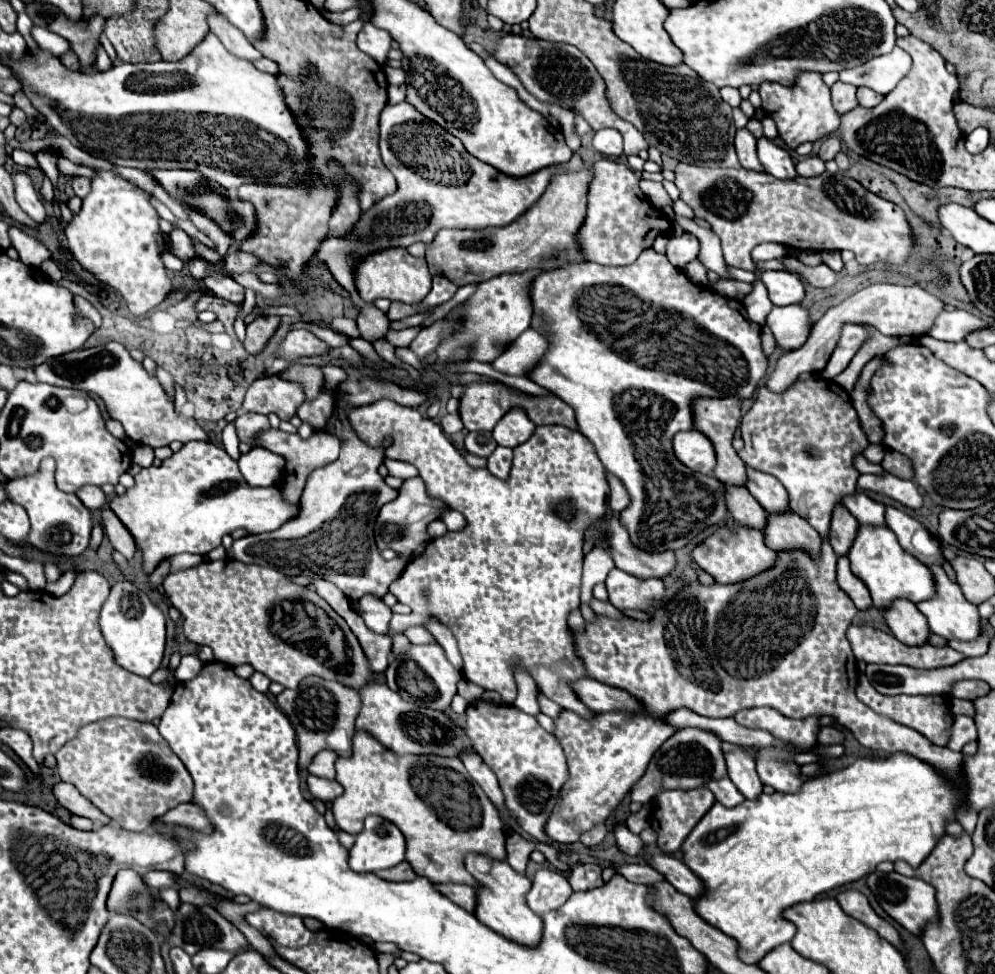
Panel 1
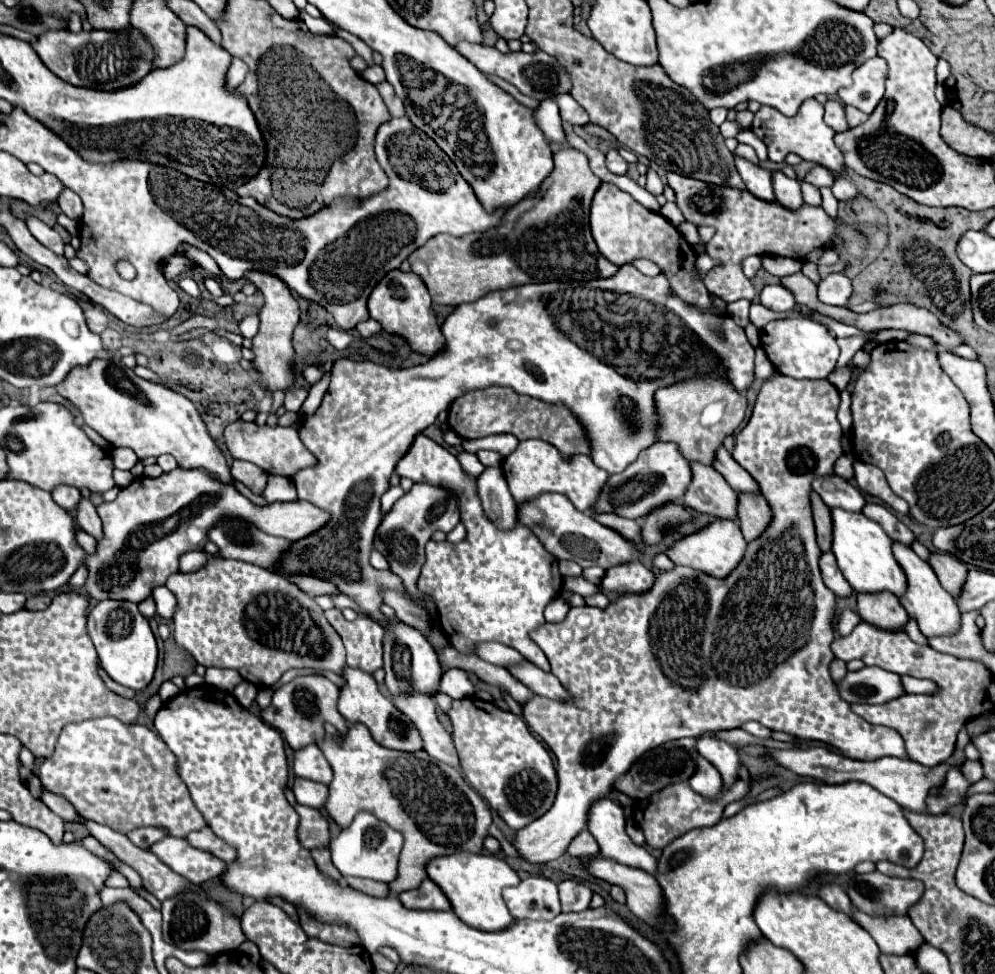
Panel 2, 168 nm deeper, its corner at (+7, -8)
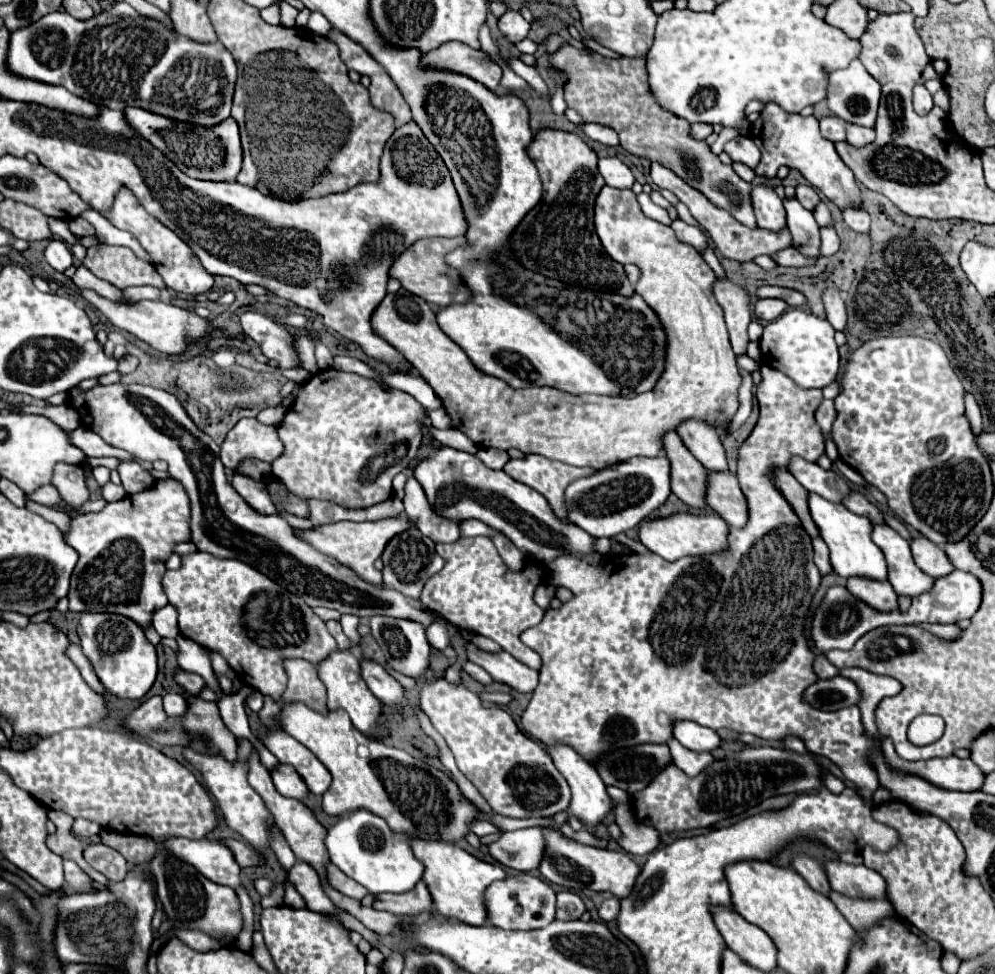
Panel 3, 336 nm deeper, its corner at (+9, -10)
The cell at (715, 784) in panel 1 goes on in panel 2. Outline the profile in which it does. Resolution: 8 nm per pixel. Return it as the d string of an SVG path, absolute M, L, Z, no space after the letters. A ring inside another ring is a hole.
M704 757L698 759L698 769L696 775L690 779L690 787L700 793L702 797L716 801L722 793L722 779L720 773L716 771L716 767L712 767Z

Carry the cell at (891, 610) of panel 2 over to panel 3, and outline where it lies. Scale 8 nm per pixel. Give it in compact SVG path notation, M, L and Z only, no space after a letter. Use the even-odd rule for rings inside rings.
M854 577L854 581L848 581L846 587L854 597L872 605L874 609L890 611L898 607L898 595L888 581L858 581L858 577Z

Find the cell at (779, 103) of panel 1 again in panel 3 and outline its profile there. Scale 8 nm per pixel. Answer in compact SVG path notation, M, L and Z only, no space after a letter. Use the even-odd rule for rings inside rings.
M768 103L764 107L764 111L760 113L760 119L756 123L752 123L752 127L750 127L750 139L752 137L754 137L756 147L762 151L762 159L760 159L758 167L754 169L756 175L772 179L772 177L776 177L781 166L798 169L804 175L804 179L812 187L822 191L840 211L850 207L850 205L856 207L856 209L862 207L860 187L856 185L856 179L854 179L852 171L838 157L838 153L834 149L834 143L826 141L820 135L818 119L814 115L802 117L802 115L786 113L782 107L774 105L774 103Z

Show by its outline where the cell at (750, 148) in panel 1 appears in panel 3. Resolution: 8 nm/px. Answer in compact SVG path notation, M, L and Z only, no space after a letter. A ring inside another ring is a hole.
M752 187L752 205L758 227L768 231L782 231L786 227L786 211L782 199L770 187Z

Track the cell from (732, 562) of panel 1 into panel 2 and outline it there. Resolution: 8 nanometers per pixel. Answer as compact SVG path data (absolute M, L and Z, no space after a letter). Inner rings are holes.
M716 519L714 523L710 523L708 527L700 529L694 535L688 535L684 539L680 539L672 549L666 551L666 555L676 563L676 565L684 565L684 567L692 567L696 571L704 571L706 575L712 575L716 579L724 579L728 577L740 563L740 559L744 557L748 543L742 537L742 531L738 527L736 521L728 521L728 519Z

